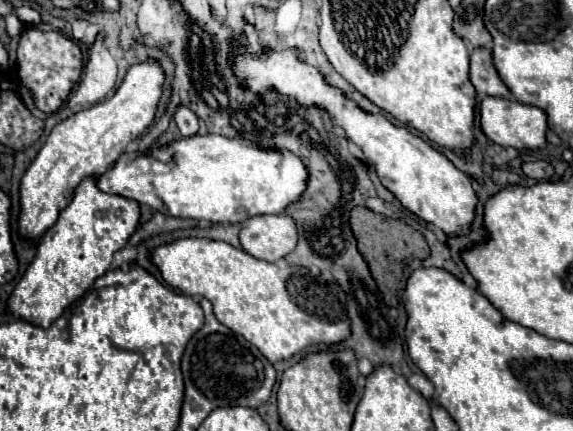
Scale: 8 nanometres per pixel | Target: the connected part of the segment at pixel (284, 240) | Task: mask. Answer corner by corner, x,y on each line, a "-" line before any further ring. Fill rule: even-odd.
283,215
251,217
239,233
241,249
255,259
275,263
289,255
297,245
297,229
293,219

